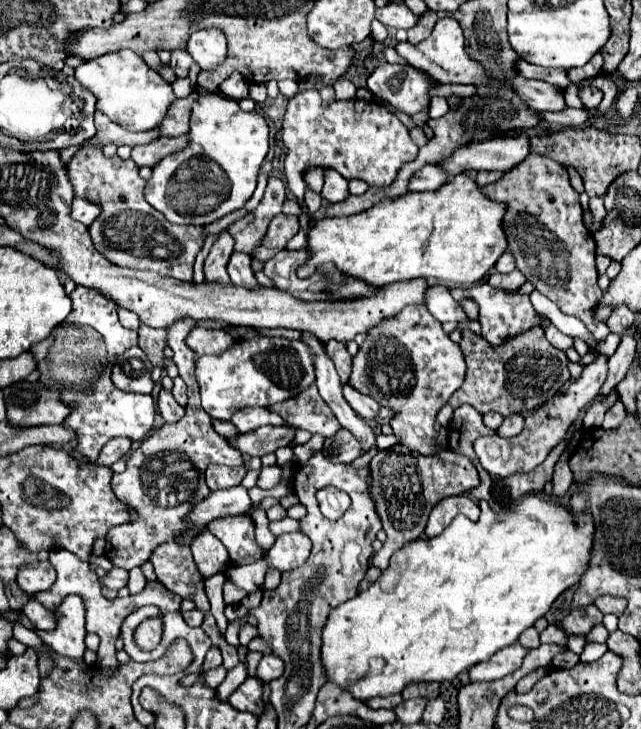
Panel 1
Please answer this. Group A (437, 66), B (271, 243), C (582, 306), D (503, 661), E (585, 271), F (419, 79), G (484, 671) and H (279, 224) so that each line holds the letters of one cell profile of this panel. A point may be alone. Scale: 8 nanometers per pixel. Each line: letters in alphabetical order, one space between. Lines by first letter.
A
B H
C E
D G
F

